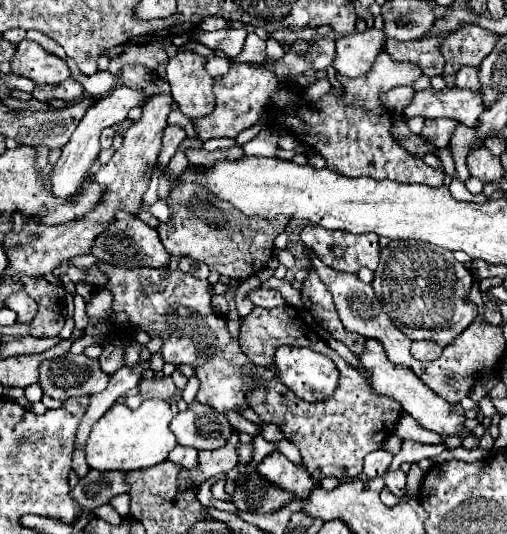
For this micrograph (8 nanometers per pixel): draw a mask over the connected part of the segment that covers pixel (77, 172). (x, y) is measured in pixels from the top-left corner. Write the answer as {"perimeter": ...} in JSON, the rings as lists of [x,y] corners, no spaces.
{"perimeter":[[[117,86],[113,88],[111,94],[103,96],[101,100],[97,100],[89,110],[87,114],[81,118],[79,126],[75,128],[71,140],[67,146],[63,146],[63,152],[61,152],[61,158],[57,160],[55,164],[55,172],[53,172],[53,192],[55,196],[71,196],[79,190],[83,178],[89,174],[91,170],[91,164],[93,160],[97,158],[99,154],[99,136],[101,136],[101,130],[105,130],[107,126],[113,126],[113,124],[119,124],[121,120],[127,118],[127,112],[135,106],[143,106],[145,104],[145,94],[141,90],[135,90],[135,88],[127,88],[127,86]]]}

